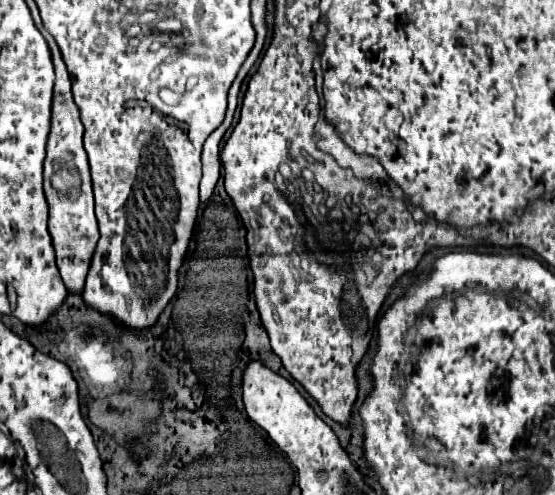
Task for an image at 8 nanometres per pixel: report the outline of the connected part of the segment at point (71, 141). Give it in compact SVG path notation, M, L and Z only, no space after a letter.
M59 76L53 88L53 120L43 166L43 188L49 204L49 234L57 254L57 268L71 292L81 292L89 262L99 240L97 220L93 212L93 190L89 176L87 152L83 148L83 124L71 96L71 78Z

